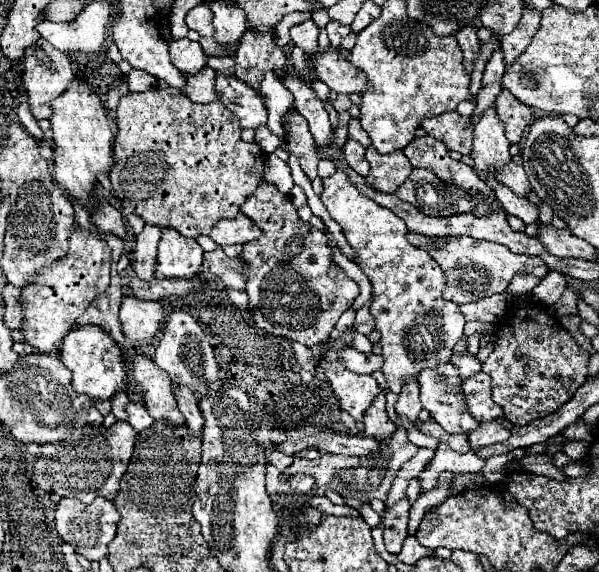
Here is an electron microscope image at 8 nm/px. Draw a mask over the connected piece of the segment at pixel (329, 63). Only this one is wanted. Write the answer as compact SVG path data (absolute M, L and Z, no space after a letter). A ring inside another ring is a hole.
M336 50L320 52L312 58L312 66L316 70L316 76L334 92L338 94L350 94L350 92L362 92L366 90L366 76L354 66L350 66L348 60L338 60Z

